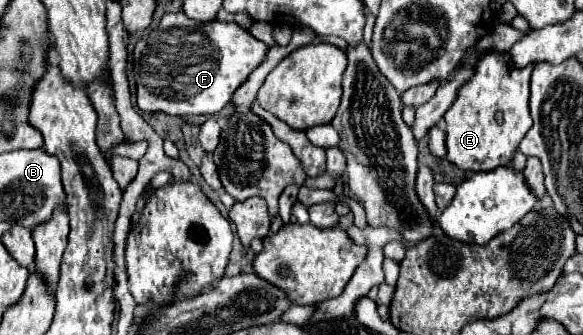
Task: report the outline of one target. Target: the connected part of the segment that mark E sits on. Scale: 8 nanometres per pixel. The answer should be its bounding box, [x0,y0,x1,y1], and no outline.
[444,50,532,170]

